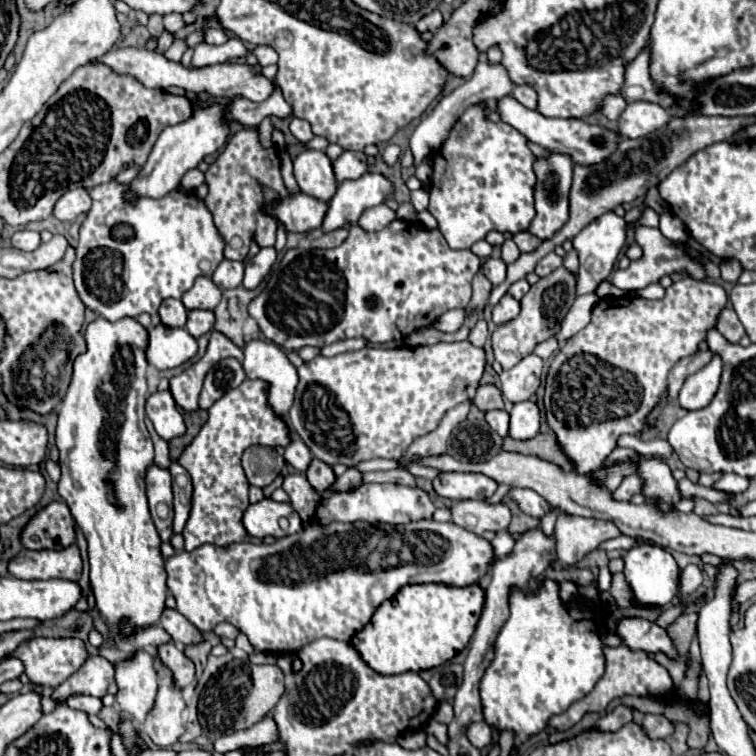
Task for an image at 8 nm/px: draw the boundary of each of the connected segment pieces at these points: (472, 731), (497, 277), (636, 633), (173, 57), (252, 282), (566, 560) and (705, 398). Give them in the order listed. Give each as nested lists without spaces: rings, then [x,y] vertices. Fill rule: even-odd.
[[[473,722],[473,726],[469,726],[469,742],[473,742],[477,748],[489,746],[493,742],[491,726],[487,722]]]
[[[487,258],[485,264],[481,266],[481,272],[491,280],[493,286],[501,284],[505,280],[505,262],[501,258]]]
[[[625,616],[617,622],[615,632],[621,638],[623,646],[627,646],[629,650],[643,650],[647,654],[663,652],[671,660],[679,660],[675,642],[667,634],[667,630],[657,626],[655,622],[637,616]]]
[[[175,40],[175,42],[171,44],[171,48],[169,48],[169,50],[165,50],[165,58],[169,58],[171,62],[179,62],[185,50],[187,50],[185,42],[183,42],[183,40]]]
[[[261,248],[259,254],[245,264],[243,286],[245,286],[247,290],[257,288],[259,282],[269,274],[269,270],[271,270],[275,258],[277,258],[277,250],[275,250],[275,248]]]
[[[559,512],[555,524],[557,562],[563,570],[575,568],[575,564],[581,562],[587,554],[595,552],[603,542],[617,536],[621,536],[621,532],[617,526],[613,526],[613,522]]]
[[[715,356],[705,368],[701,368],[699,372],[691,374],[685,380],[685,384],[679,392],[679,398],[677,398],[679,406],[687,412],[705,408],[717,392],[719,378],[721,378],[721,358]]]

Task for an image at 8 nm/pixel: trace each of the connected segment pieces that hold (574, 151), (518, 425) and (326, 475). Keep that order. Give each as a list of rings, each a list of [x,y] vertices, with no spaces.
[[[509,94],[505,98],[499,98],[495,104],[495,110],[499,114],[499,118],[513,126],[515,130],[519,130],[527,140],[553,150],[553,152],[563,152],[573,156],[573,160],[577,164],[597,164],[601,160],[605,160],[611,152],[615,152],[617,148],[617,132],[609,130],[609,128],[601,128],[601,126],[589,126],[581,120],[563,120],[563,118],[545,118],[541,116],[537,110],[529,110],[525,106],[521,106],[515,98],[509,98]]]
[[[525,400],[513,404],[511,412],[511,424],[509,424],[509,436],[515,440],[529,440],[539,432],[541,424],[541,414],[535,402]]]
[[[313,458],[311,464],[309,464],[309,470],[305,472],[309,484],[315,488],[315,490],[329,490],[329,486],[333,484],[335,480],[335,474],[333,474],[333,468],[325,462],[321,462],[319,458]]]

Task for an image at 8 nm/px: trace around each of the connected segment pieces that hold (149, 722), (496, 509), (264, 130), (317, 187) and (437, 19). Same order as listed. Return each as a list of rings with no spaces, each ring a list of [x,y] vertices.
[[[155,662],[157,674],[159,674],[159,692],[155,708],[149,712],[143,730],[151,738],[151,742],[159,748],[169,748],[177,744],[181,734],[185,732],[181,724],[181,710],[185,708],[185,702],[181,698],[181,690],[173,688],[171,684],[171,672]]]
[[[461,500],[453,506],[451,522],[473,534],[483,534],[485,530],[499,532],[507,530],[511,512],[503,502],[487,504],[483,500]]]
[[[267,116],[261,124],[259,124],[259,132],[261,132],[261,142],[265,148],[269,148],[273,142],[271,142],[271,130],[273,130],[273,124],[271,124],[271,118]]]
[[[303,150],[293,160],[293,174],[303,194],[317,200],[331,200],[337,190],[337,180],[333,176],[331,160],[325,152]]]
[[[433,10],[433,12],[427,14],[425,18],[421,18],[421,22],[417,22],[415,28],[417,28],[419,32],[435,32],[441,24],[443,24],[441,12],[439,12],[439,10]]]

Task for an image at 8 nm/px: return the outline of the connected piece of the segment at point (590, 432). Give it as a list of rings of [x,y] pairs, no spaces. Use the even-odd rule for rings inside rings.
[[[681,278],[677,282],[673,282],[667,292],[665,292],[665,298],[663,300],[645,300],[645,298],[639,298],[639,296],[633,296],[633,298],[603,298],[599,300],[595,306],[593,306],[593,312],[591,312],[591,322],[581,330],[577,332],[573,338],[569,338],[563,348],[559,350],[559,354],[553,358],[551,366],[549,366],[549,372],[547,372],[547,382],[545,382],[545,396],[543,396],[543,404],[545,404],[545,422],[549,426],[549,430],[553,430],[553,434],[557,434],[557,444],[561,446],[561,452],[565,454],[565,458],[569,458],[569,462],[573,462],[573,470],[581,476],[587,476],[589,472],[597,470],[597,466],[603,464],[603,460],[611,454],[611,450],[615,448],[615,442],[617,442],[617,436],[621,434],[639,434],[643,430],[643,422],[645,422],[645,416],[649,414],[649,410],[653,410],[653,406],[657,404],[659,396],[663,394],[665,386],[667,386],[667,374],[669,370],[673,368],[673,364],[685,356],[691,356],[699,350],[699,342],[705,340],[705,332],[709,328],[715,326],[717,322],[717,316],[719,312],[725,308],[727,304],[727,294],[725,290],[711,282],[711,280],[693,280],[693,278]]]

